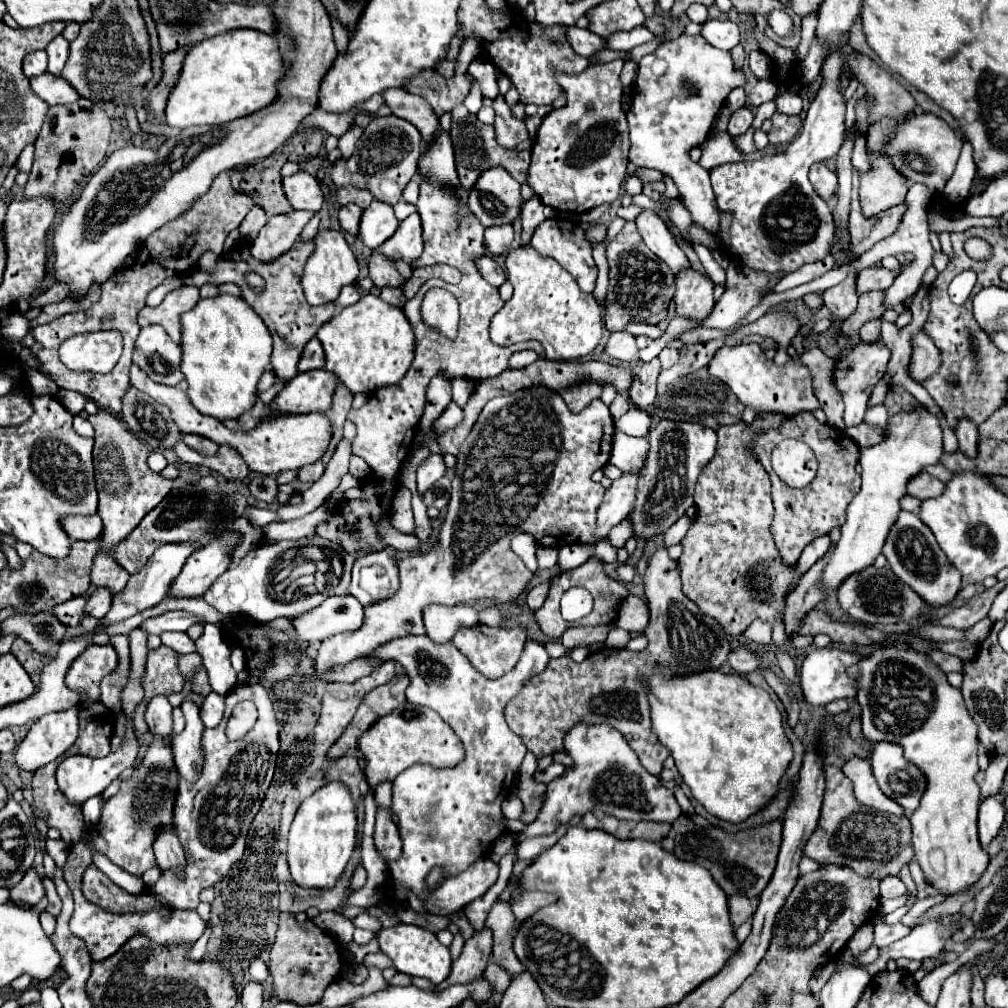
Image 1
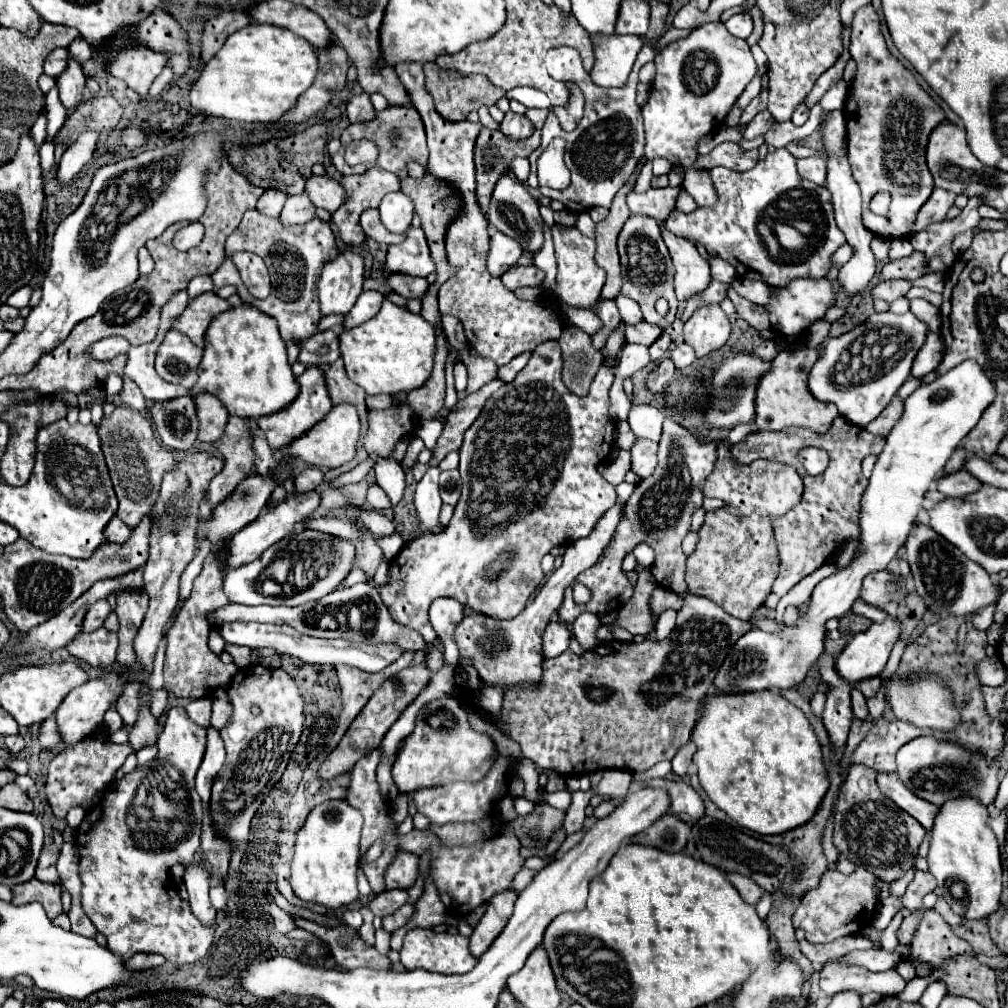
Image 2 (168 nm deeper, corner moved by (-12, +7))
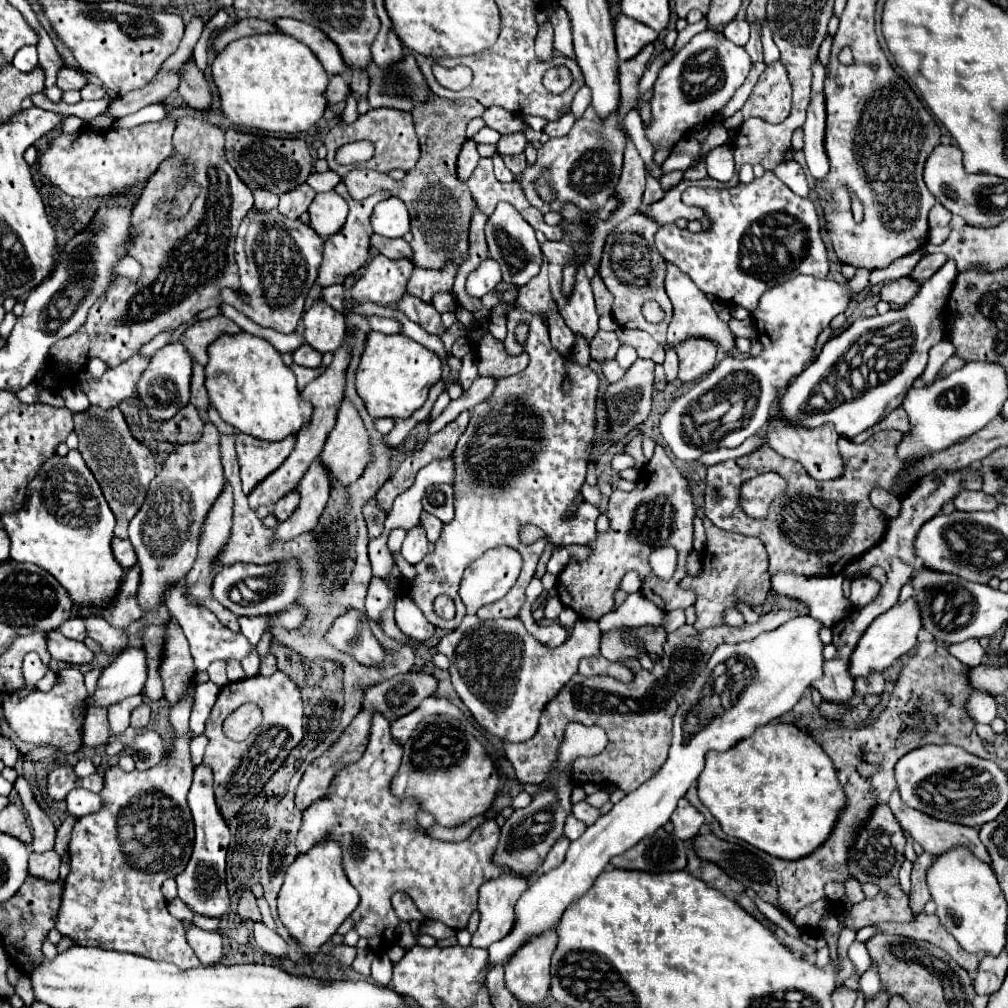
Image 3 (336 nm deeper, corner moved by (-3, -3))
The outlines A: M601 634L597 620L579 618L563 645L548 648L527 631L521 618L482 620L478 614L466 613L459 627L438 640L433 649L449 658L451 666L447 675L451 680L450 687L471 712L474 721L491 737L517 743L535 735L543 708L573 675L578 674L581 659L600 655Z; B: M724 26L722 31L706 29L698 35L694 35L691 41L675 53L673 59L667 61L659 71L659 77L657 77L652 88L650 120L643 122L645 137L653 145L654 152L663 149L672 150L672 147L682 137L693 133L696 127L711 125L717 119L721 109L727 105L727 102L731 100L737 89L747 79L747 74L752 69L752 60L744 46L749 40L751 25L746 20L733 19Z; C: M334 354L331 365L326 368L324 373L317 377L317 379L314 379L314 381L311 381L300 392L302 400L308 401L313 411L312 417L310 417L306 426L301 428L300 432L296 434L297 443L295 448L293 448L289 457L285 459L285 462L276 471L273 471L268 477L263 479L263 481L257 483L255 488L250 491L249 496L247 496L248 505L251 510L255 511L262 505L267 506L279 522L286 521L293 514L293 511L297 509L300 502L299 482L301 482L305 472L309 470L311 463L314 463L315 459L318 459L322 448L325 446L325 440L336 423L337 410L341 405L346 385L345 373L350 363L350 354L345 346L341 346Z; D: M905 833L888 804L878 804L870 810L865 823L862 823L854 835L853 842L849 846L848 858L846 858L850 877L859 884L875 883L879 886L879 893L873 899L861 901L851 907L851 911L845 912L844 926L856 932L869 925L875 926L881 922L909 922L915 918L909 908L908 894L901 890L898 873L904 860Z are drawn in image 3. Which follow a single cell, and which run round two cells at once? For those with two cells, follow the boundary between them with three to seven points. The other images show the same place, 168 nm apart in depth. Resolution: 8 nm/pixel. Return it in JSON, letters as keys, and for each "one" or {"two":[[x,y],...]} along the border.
{"A":"one","B":{"two":[[721,31],[729,41],[743,46]]},"C":{"two":[[297,488],[287,492],[271,509]]},"D":"one"}

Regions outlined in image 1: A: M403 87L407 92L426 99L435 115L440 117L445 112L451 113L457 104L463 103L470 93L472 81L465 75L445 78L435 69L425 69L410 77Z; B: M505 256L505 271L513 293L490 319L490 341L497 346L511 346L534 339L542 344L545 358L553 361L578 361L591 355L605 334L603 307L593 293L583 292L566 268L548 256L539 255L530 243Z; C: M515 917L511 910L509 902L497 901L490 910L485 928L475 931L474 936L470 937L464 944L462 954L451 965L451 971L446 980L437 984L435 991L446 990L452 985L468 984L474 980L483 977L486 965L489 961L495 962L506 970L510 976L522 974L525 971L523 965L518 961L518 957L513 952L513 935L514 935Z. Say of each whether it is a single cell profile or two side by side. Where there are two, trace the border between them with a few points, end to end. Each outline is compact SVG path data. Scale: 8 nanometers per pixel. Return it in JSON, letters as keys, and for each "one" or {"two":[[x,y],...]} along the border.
{"A":"one","B":"one","C":{"two":[[485,927],[490,930],[491,934],[491,960]]}}

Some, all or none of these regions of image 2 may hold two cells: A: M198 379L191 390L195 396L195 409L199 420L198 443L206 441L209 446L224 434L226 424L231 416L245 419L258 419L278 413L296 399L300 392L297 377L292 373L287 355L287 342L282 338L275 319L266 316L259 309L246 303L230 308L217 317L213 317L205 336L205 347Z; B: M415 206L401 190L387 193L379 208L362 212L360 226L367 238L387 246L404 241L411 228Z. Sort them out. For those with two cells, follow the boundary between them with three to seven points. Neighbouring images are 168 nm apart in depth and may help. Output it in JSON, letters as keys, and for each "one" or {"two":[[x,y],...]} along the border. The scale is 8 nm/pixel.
{"A":{"two":[[195,396],[199,392],[211,392],[231,415]]},"B":{"two":[[379,208],[378,214],[381,222],[390,231],[406,233]]}}

